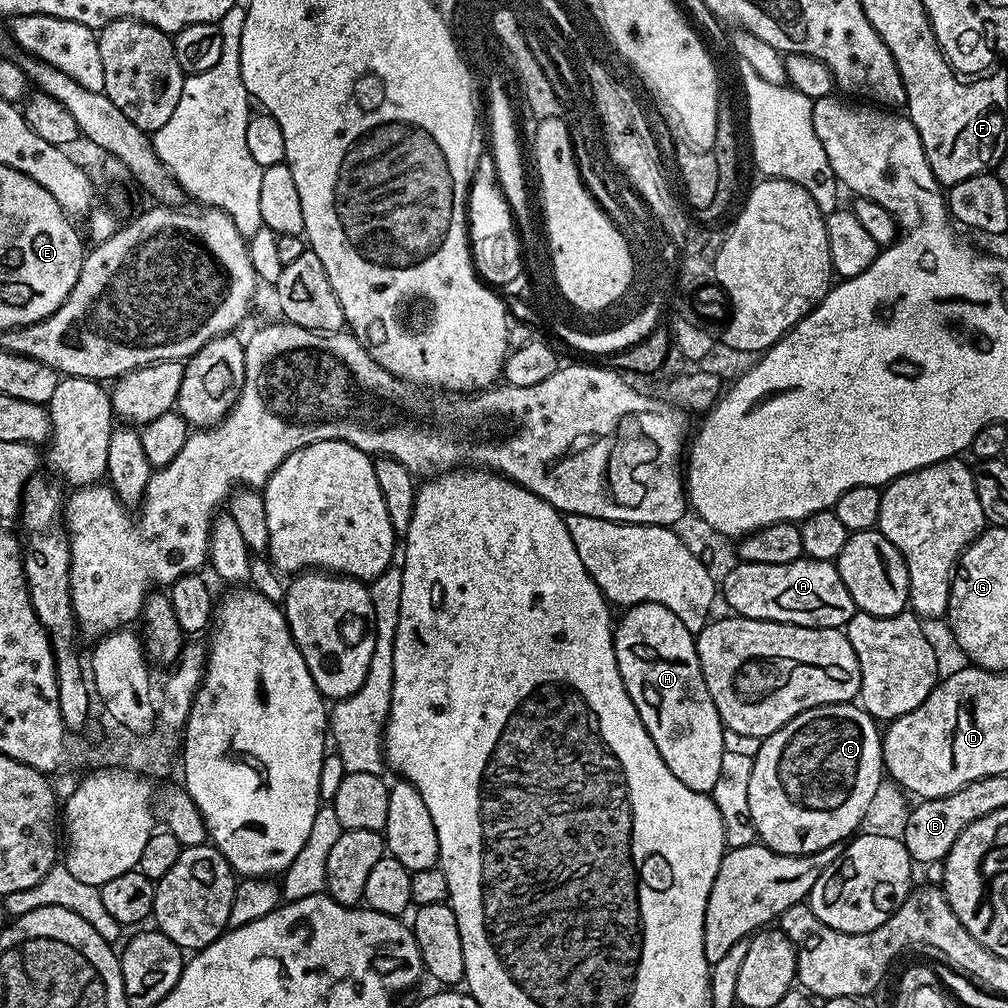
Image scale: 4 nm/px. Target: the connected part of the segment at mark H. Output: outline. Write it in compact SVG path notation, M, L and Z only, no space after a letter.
M647 601L629 607L623 614L625 616L621 620L619 617L615 621L612 633L614 654L622 682L654 746L658 746L658 754L662 754L662 762L670 766L674 778L690 786L690 790L710 794L722 770L722 754L726 751L726 744L724 744L726 729L720 722L718 710L710 698L710 690L706 690L706 682L702 678L702 666L698 662L695 635L665 605Z

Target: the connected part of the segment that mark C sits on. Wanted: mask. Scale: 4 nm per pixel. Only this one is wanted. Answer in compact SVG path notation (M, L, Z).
M849 702L847 704L827 704L806 710L794 718L790 718L790 722L786 722L786 726L782 726L774 734L763 737L759 741L760 749L752 756L752 773L750 774L750 818L756 827L759 843L778 854L790 854L791 856L809 856L826 850L826 846L844 844L859 829L870 802L873 801L874 792L886 776L884 755L880 745L882 732L879 727L877 729L876 727L878 727L877 721L869 712L865 712L859 703Z

